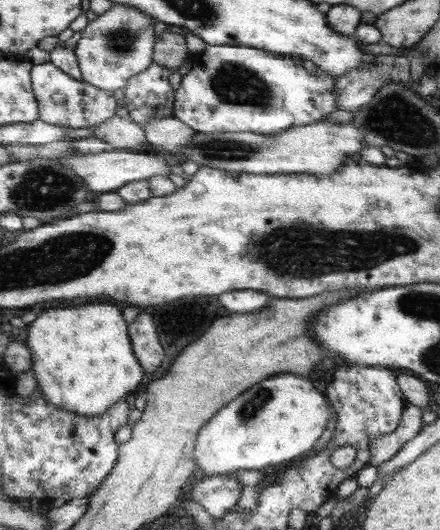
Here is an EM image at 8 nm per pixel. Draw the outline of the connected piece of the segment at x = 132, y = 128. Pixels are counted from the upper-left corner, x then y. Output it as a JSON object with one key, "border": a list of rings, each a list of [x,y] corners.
{"border":[[[114,116],[104,123],[93,127],[93,135],[118,150],[134,150],[147,142],[144,127],[132,120]]]}

